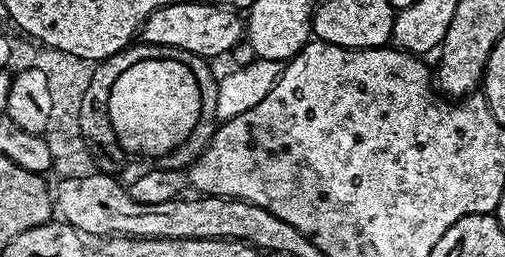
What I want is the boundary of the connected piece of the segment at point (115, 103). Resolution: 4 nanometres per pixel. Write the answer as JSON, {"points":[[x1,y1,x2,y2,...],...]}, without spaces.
{"points":[[170,60,138,62,111,81,108,120,116,140,136,156,167,157,194,130,200,120,200,96,194,74,182,63]]}

